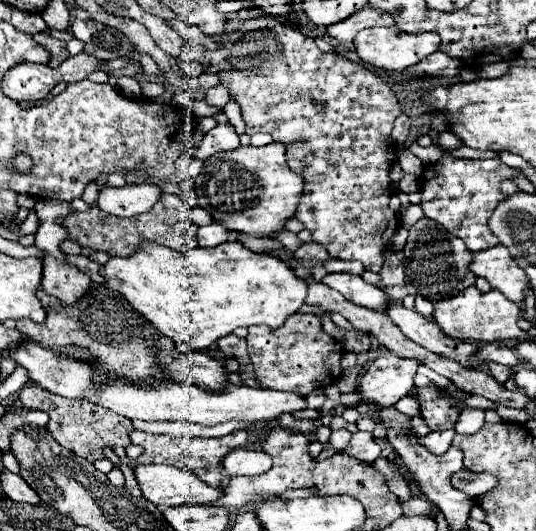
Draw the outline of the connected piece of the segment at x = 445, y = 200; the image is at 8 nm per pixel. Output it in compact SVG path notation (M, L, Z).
M444 157L432 165L426 165L428 173L422 179L422 203L424 215L442 223L452 235L460 237L470 251L482 251L498 245L498 239L488 231L486 223L502 195L500 181L512 179L518 169L504 165L502 161L480 161L480 159L456 159Z

